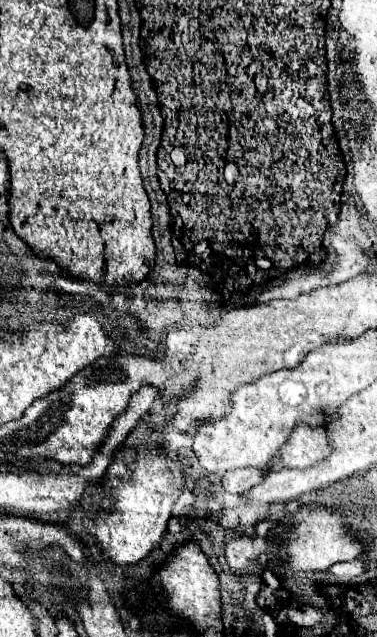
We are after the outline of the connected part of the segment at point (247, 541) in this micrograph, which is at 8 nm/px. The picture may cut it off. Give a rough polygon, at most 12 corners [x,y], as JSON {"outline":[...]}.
{"outline":[[250,537],[230,541],[226,559],[234,571],[256,573],[260,553]]}

